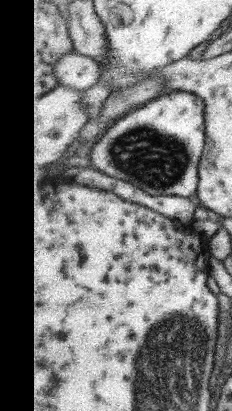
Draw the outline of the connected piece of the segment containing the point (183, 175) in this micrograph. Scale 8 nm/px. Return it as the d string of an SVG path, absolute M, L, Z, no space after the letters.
M175 91L169 95L151 97L141 108L127 114L109 127L100 139L93 143L89 159L100 174L120 178L139 186L145 192L159 195L191 198L198 193L200 164L206 148L206 102L199 95Z

